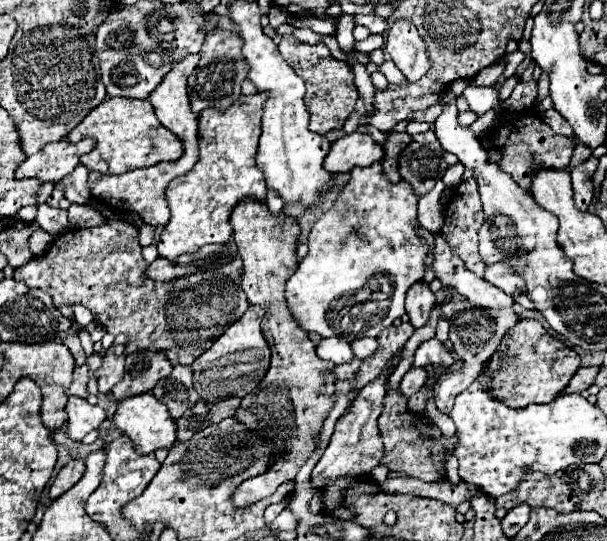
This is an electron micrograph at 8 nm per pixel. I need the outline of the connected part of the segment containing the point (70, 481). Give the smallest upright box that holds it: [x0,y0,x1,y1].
[50,459,86,499]

